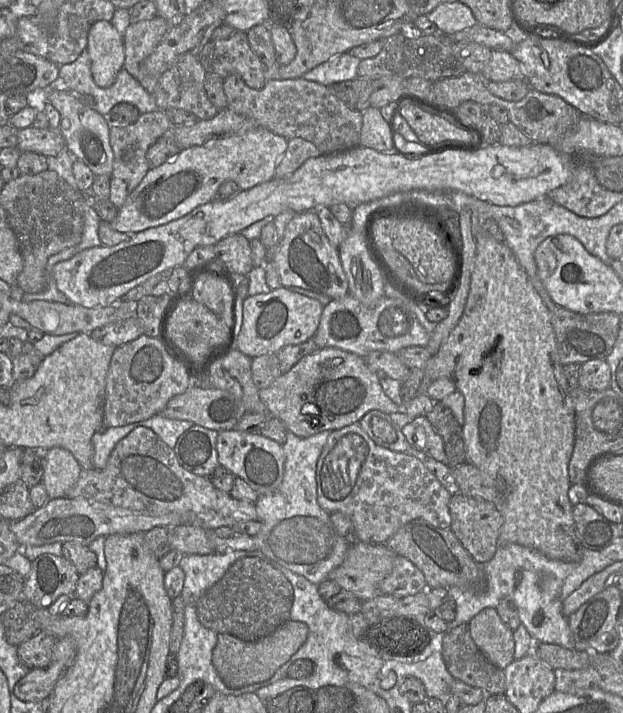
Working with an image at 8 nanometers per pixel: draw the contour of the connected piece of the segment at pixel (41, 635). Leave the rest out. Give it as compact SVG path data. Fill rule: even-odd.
M38 631L29 640L17 646L21 662L30 670L47 667L51 662L57 640L56 637L45 631Z

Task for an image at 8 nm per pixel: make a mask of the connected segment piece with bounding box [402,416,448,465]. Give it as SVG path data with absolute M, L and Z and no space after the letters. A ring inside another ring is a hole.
M418 416L402 428L408 443L416 450L448 465L442 438L435 432L425 416Z

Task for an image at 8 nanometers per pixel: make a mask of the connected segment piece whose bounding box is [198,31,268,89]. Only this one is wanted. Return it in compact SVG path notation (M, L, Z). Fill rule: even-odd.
M237 31L227 39L209 40L198 53L207 73L226 78L238 75L253 89L261 89L268 82L263 63L252 50L247 32Z

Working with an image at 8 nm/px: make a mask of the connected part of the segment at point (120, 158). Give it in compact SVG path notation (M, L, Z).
M159 109L141 114L137 121L132 124L112 125L110 127L110 143L114 153L114 163L109 199L118 209L123 206L128 196L150 170L151 167L146 157L148 149L172 127L166 112Z

